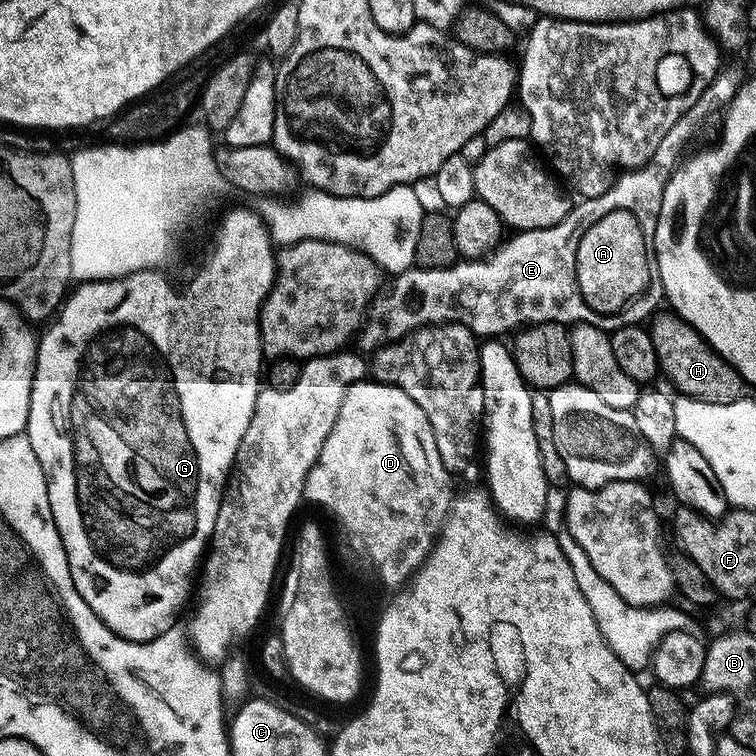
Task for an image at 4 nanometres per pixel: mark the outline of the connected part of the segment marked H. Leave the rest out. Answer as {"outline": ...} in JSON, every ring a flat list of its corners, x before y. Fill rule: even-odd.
{"outline":[[670,310,663,311,657,311,653,315,649,332,658,355,660,372,672,382,675,391,698,401,714,402,715,405,743,399,748,386,741,375,680,316]]}

